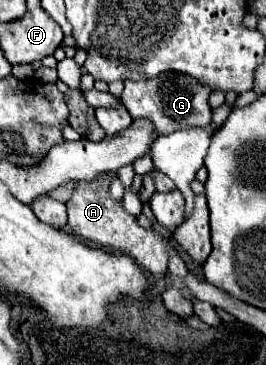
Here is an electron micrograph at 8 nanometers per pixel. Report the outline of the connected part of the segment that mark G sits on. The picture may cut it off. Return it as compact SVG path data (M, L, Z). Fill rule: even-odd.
M160 74L158 78L144 78L142 82L126 80L120 98L132 120L150 120L154 124L154 134L162 136L180 128L206 126L212 120L212 108L208 104L210 92L212 90L206 90L202 82L194 82L188 74Z

